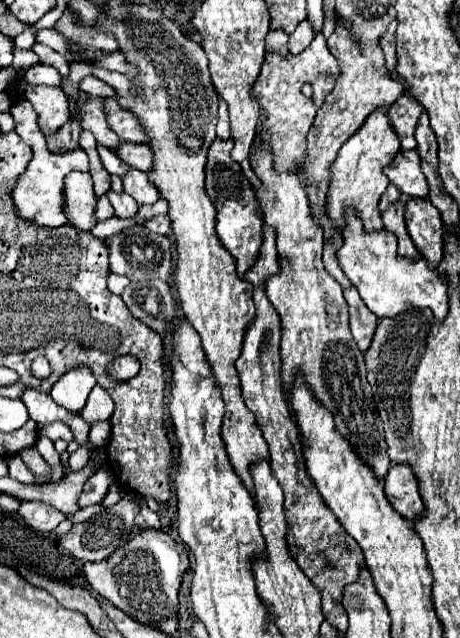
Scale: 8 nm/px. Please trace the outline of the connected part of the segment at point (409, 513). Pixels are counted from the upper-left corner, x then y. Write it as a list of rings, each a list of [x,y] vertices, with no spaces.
[[[400,463],[390,467],[388,475],[384,477],[384,493],[392,507],[408,521],[416,521],[422,511],[424,503],[418,493],[418,481],[414,471],[408,463]]]

